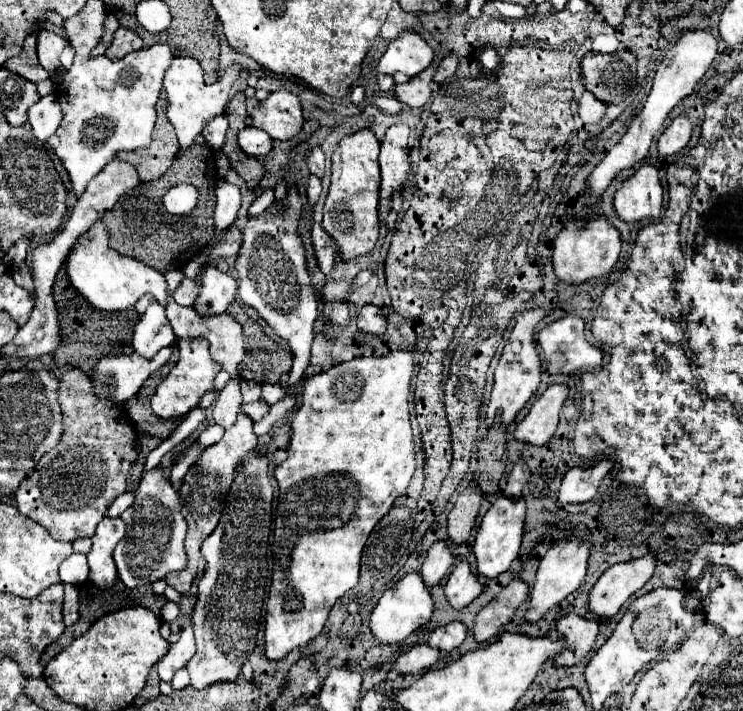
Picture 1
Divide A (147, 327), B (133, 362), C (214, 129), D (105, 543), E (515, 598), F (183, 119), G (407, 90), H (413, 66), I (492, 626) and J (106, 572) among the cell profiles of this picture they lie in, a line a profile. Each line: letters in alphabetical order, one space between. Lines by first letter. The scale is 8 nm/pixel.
A
B
C
D J
E I
F
G
H

